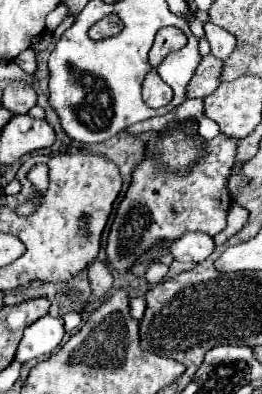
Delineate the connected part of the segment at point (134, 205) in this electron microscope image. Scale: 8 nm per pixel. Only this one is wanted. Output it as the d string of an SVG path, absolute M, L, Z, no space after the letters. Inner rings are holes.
M219 134L211 140L211 152L187 178L167 178L167 174L155 174L147 162L141 162L135 172L131 186L121 200L111 232L107 238L107 262L119 272L131 268L131 264L155 242L177 240L185 232L205 232L209 236L219 234L225 228L227 210L231 196L227 190L227 176L235 164L235 152L239 138L227 138Z

